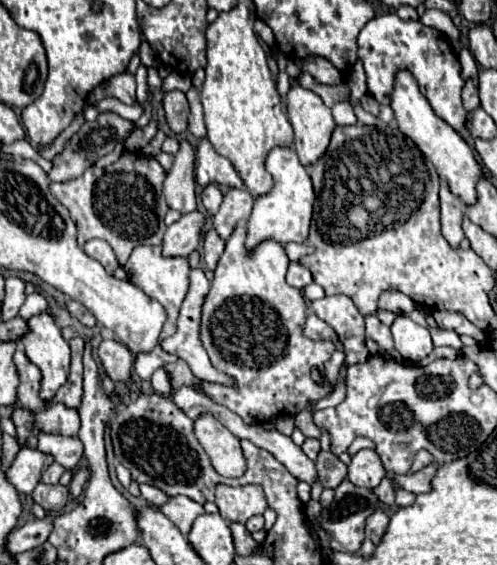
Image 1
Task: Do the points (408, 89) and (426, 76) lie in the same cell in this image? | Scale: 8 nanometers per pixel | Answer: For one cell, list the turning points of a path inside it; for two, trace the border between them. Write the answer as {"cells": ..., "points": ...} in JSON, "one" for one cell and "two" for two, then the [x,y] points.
{"cells":"two","points":[[389,105],[397,71],[408,69],[417,80],[421,93],[431,104],[433,111],[443,121],[451,125],[455,131],[463,133]]}

